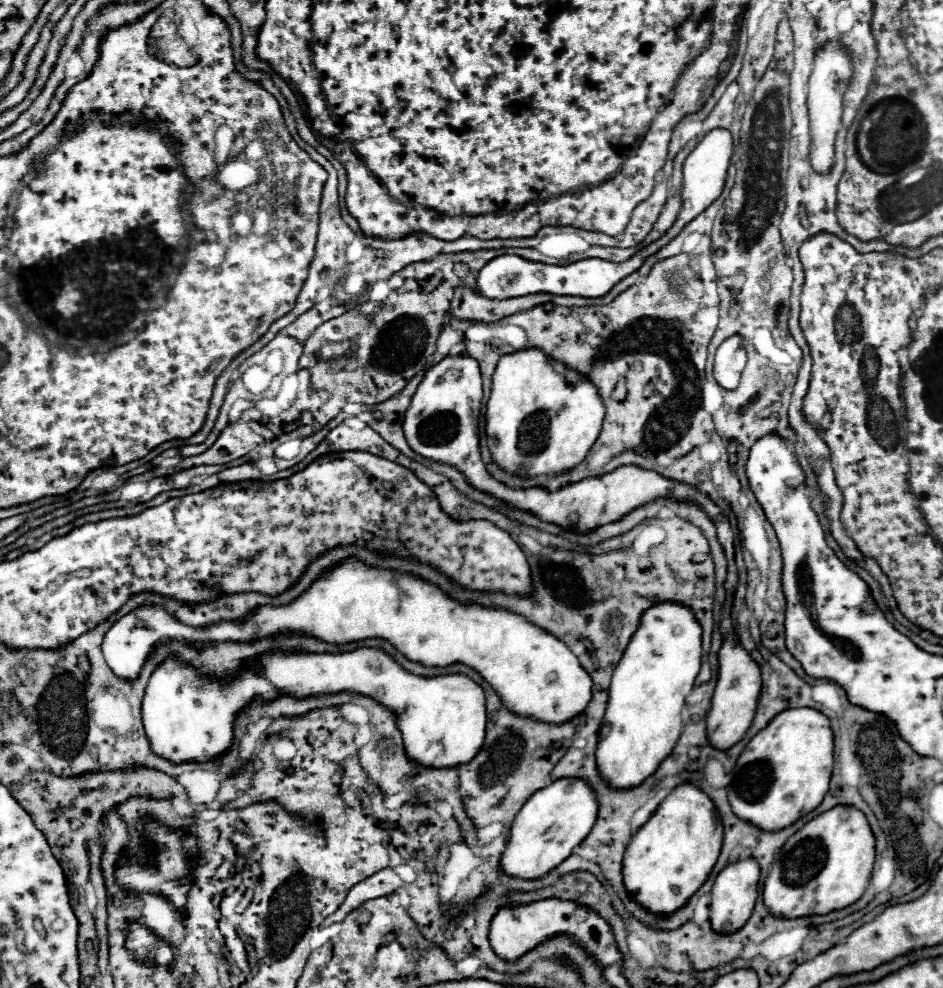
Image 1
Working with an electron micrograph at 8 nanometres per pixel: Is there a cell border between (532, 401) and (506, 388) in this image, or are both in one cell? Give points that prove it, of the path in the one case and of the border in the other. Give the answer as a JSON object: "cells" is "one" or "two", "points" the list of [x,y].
{"cells":"one","points":[[520,391]]}

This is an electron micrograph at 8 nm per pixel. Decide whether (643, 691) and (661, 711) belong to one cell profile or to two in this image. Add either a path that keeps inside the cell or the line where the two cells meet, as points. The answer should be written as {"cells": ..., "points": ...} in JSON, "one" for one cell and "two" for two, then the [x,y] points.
{"cells":"one","points":[[649,704]]}

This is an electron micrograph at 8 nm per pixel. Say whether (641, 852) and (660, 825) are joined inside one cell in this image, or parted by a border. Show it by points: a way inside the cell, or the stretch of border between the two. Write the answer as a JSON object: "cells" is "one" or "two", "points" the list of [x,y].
{"cells":"one","points":[[647,837]]}

